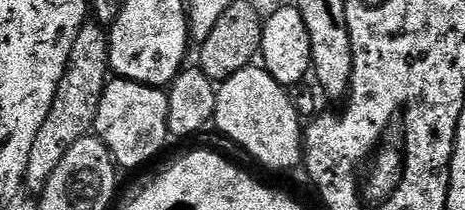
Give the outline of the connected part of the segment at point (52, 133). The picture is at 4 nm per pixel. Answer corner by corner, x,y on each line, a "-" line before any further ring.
87,21
79,29
75,45
71,45
71,57
67,61
63,81
59,81
59,89
55,89
51,113
47,113
47,121
43,121
43,129
39,129
35,145
31,145
31,157
27,161
24,182
28,190
30,187
33,193
40,192
51,173
55,173
55,165
63,161
63,153
67,153
67,149
71,149
75,141
86,138
94,130
99,101
110,78
108,30
96,21

